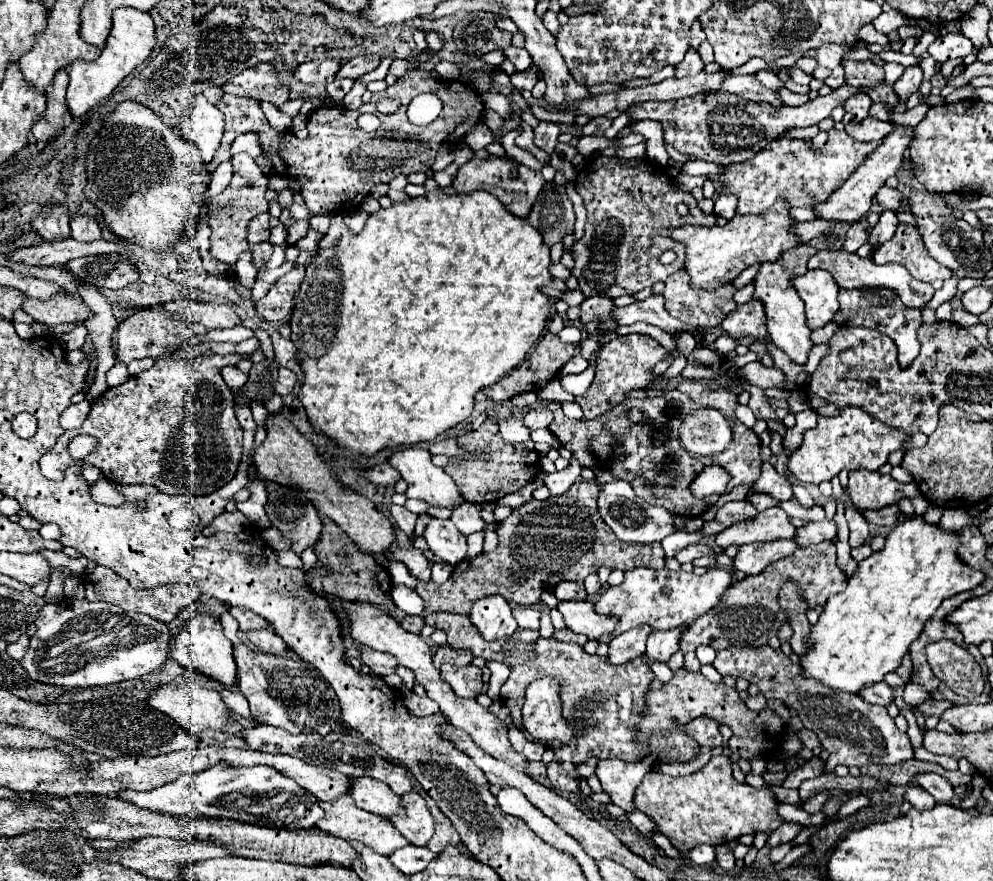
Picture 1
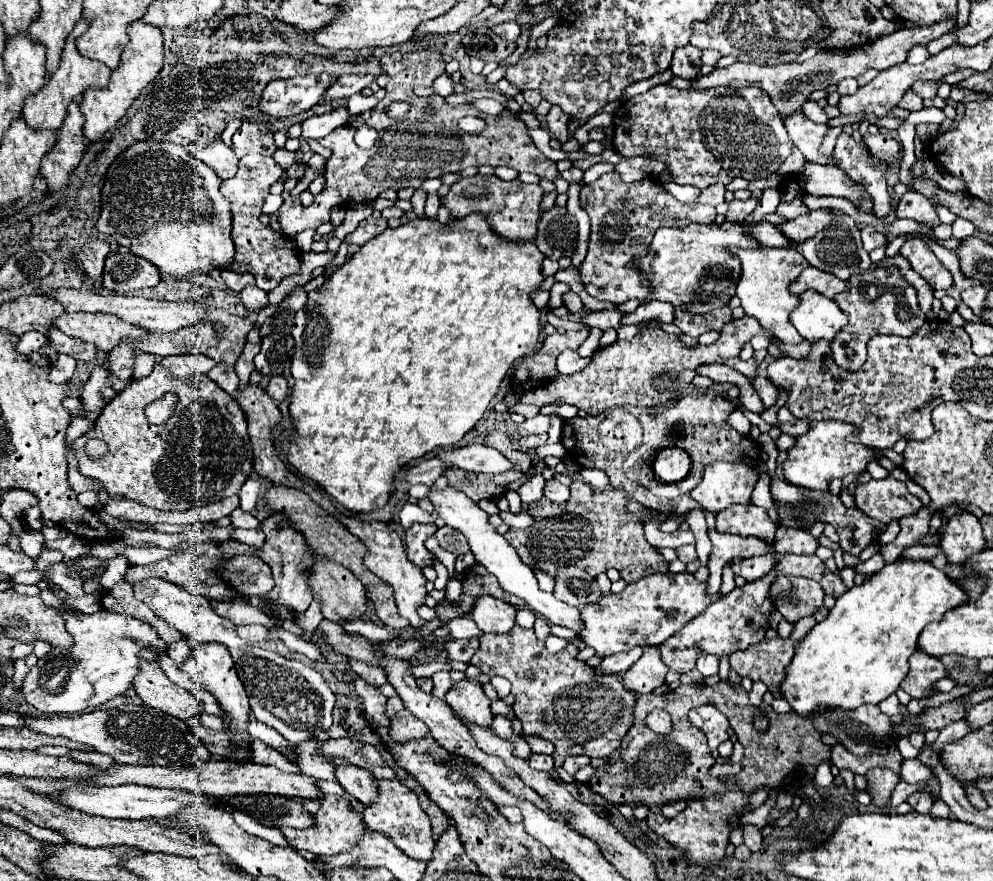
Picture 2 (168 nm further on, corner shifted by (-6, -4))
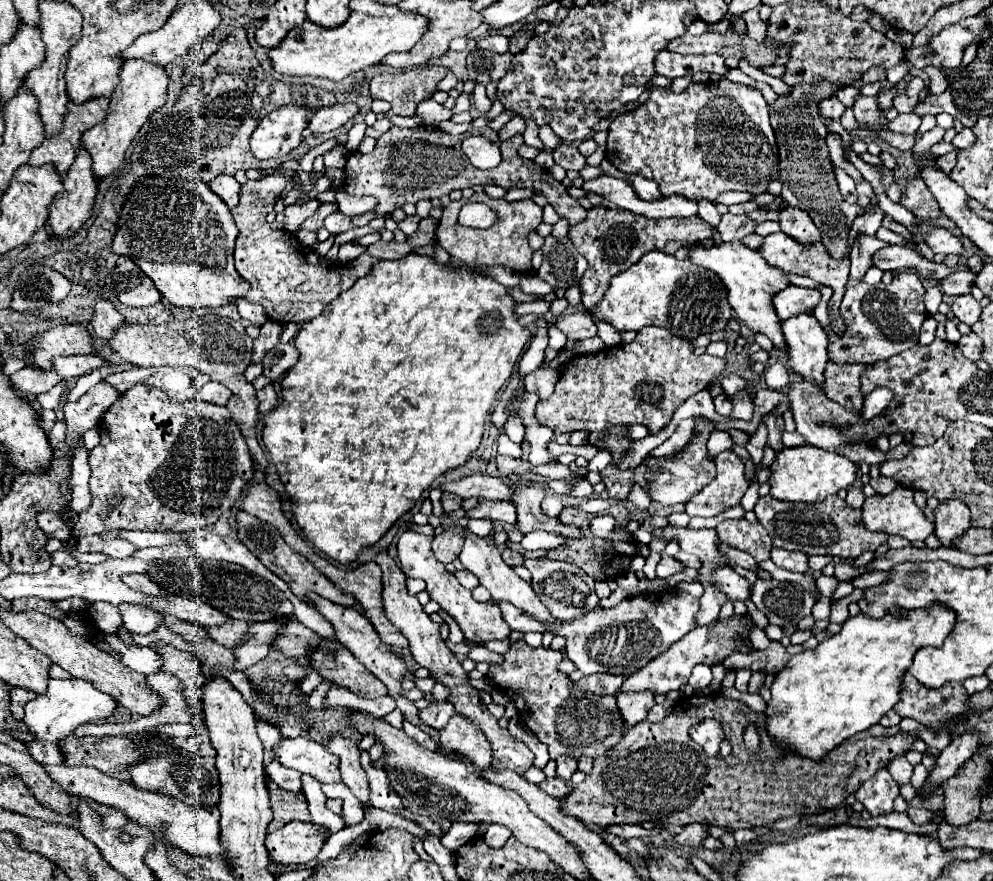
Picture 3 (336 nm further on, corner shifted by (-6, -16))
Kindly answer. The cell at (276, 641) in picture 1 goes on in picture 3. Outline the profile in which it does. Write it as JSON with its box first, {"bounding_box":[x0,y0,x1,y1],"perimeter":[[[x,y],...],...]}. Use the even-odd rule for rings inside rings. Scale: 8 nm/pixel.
{"bounding_box":[206,620,248,648],"perimeter":[[[230,620],[230,622],[222,624],[222,626],[206,628],[206,632],[216,642],[220,642],[220,644],[224,644],[228,648],[236,648],[236,640],[240,640],[240,636],[244,636],[244,632],[248,632],[248,624],[242,624],[238,620]]]}

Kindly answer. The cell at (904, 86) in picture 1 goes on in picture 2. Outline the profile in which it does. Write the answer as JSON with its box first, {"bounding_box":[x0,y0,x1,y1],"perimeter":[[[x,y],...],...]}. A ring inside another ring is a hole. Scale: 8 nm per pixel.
{"bounding_box":[898,90,922,112],"perimeter":[[[908,90],[908,92],[904,94],[904,98],[900,100],[898,106],[900,106],[900,108],[906,108],[906,110],[910,110],[910,112],[914,112],[914,110],[920,110],[920,108],[922,108],[922,98],[920,98],[918,94],[914,94],[912,90]]]}

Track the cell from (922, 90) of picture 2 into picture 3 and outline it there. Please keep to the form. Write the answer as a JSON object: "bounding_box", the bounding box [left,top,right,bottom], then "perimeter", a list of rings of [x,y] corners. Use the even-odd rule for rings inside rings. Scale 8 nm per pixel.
{"bounding_box":[894,80,922,112],"perimeter":[[[912,80],[912,82],[910,82],[910,88],[906,90],[908,94],[902,94],[900,98],[898,98],[898,96],[894,98],[894,108],[896,108],[898,112],[912,112],[912,110],[916,108],[916,104],[920,102],[918,94],[922,92],[922,86],[920,86],[920,88],[914,88],[914,82],[916,82],[916,80]]]}

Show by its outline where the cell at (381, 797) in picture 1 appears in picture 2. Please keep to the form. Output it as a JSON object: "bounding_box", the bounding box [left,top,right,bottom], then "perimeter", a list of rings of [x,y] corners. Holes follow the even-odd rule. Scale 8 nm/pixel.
{"bounding_box":[328,756,376,806],"perimeter":[[[330,756],[328,762],[334,764],[336,778],[338,778],[340,786],[350,796],[354,796],[356,800],[360,800],[364,806],[368,806],[376,798],[376,784],[374,784],[374,778],[372,778],[372,774],[368,770],[352,766],[342,756]]]}

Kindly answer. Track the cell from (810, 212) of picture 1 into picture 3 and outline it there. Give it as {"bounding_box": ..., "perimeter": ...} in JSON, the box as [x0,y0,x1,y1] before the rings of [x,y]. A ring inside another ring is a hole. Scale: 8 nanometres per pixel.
{"bounding_box":[718,212,758,242],"perimeter":[[[726,212],[722,216],[722,222],[718,224],[718,230],[722,234],[724,242],[732,242],[732,240],[744,240],[746,236],[754,234],[758,222],[754,222],[750,216],[742,214],[742,216],[734,216],[730,212]]]}

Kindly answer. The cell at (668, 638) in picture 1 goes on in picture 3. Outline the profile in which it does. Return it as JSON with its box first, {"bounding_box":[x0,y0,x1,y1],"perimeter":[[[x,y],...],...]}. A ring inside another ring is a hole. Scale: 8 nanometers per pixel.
{"bounding_box":[616,692,656,728],"perimeter":[[[620,692],[616,696],[618,700],[618,708],[622,712],[622,718],[624,718],[624,724],[626,728],[642,722],[648,714],[648,710],[656,704],[654,702],[654,692]]]}

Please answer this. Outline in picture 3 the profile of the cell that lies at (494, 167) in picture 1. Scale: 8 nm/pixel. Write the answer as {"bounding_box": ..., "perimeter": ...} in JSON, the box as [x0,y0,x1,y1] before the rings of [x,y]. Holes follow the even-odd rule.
{"bounding_box":[436,192,542,272],"perimeter":[[[476,192],[470,198],[460,198],[456,202],[450,202],[450,206],[444,208],[440,226],[436,230],[436,240],[438,244],[456,260],[460,260],[466,266],[504,266],[516,272],[528,272],[530,270],[530,260],[534,250],[528,244],[528,234],[542,222],[542,208],[534,204],[532,200],[518,200],[518,202],[506,202],[506,200],[496,200],[490,198],[484,192]],[[466,202],[484,202],[490,208],[496,210],[498,220],[494,226],[486,230],[478,228],[466,228],[458,224],[458,212]]]}

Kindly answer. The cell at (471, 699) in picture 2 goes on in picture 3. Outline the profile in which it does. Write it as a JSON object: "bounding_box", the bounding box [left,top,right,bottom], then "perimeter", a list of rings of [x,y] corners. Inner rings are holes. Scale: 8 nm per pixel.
{"bounding_box":[440,716,492,770],"perimeter":[[[452,716],[444,730],[440,730],[440,744],[452,752],[470,758],[480,770],[488,768],[492,758],[492,746],[476,724],[464,720],[464,716]]]}

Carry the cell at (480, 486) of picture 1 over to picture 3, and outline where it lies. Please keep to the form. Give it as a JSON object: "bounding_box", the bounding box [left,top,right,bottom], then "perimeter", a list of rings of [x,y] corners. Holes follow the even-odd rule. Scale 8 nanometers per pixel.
{"bounding_box":[442,492,464,512],"perimeter":[[[444,492],[442,494],[442,508],[444,508],[444,512],[460,510],[462,508],[462,502],[464,502],[464,498],[460,498],[456,494],[450,494],[450,492]]]}

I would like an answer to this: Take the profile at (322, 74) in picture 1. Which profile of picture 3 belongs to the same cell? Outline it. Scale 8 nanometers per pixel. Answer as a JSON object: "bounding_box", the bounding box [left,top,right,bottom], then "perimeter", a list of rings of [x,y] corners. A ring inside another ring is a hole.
{"bounding_box":[250,104,312,160],"perimeter":[[[286,104],[264,116],[250,136],[252,154],[258,160],[276,160],[286,156],[302,142],[302,132],[308,128],[312,108]]]}

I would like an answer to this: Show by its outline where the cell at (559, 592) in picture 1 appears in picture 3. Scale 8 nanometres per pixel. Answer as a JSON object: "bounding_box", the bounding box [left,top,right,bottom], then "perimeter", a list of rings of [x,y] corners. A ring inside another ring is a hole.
{"bounding_box":[524,560,600,620],"perimeter":[[[526,560],[524,566],[532,572],[532,588],[538,600],[550,610],[550,614],[558,620],[574,620],[576,616],[584,616],[586,612],[598,608],[600,598],[594,592],[594,580],[578,566],[556,562],[556,560]]]}

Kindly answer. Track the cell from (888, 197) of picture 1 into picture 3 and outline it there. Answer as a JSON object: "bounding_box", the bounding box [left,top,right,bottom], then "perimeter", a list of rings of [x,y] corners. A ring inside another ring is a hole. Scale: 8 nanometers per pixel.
{"bounding_box":[924,226,962,254],"perimeter":[[[934,226],[926,236],[924,236],[924,242],[932,248],[934,254],[942,252],[942,254],[950,254],[950,252],[956,252],[956,254],[962,254],[962,244],[960,240],[946,228],[942,226]]]}

